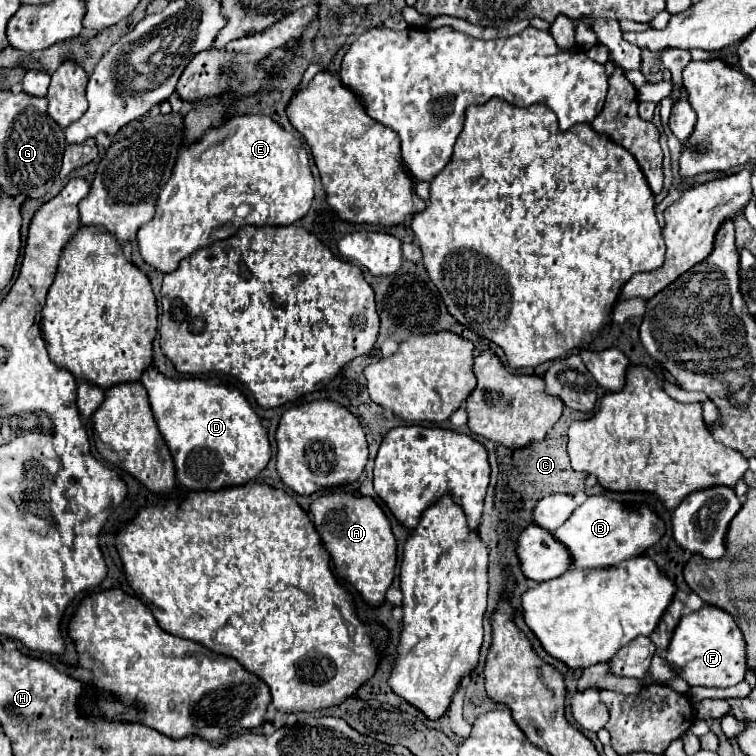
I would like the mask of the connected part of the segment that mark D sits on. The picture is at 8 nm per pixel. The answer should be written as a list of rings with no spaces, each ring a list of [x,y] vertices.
[[[146,369],[140,383],[146,387],[154,419],[158,429],[172,453],[176,479],[182,487],[192,491],[218,491],[222,487],[244,485],[246,481],[254,479],[270,461],[270,443],[266,429],[262,427],[258,415],[250,407],[248,399],[242,395],[240,389],[214,383],[208,379],[168,379],[156,369]]]

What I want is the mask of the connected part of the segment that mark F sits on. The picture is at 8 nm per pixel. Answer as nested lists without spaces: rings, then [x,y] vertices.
[[[704,605],[702,609],[692,611],[680,619],[664,659],[684,681],[688,681],[690,687],[732,687],[740,683],[748,671],[746,639],[740,627],[734,623],[732,615],[726,615],[726,611],[714,605]]]

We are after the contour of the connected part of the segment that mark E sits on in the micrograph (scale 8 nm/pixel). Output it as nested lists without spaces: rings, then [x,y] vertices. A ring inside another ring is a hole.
[[[238,115],[206,131],[200,141],[180,151],[174,171],[158,195],[154,217],[138,229],[140,255],[148,265],[170,273],[184,257],[214,241],[232,237],[244,225],[292,225],[306,215],[312,199],[314,177],[300,139],[266,115]]]

